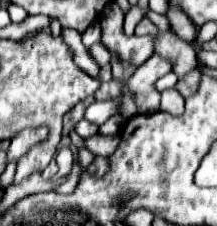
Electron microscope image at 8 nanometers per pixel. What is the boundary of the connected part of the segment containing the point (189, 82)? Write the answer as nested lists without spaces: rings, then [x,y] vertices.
[[[195,69],[195,71],[189,71],[183,79],[179,79],[177,85],[175,85],[175,89],[179,91],[179,95],[181,95],[183,99],[187,99],[187,97],[191,97],[191,95],[197,91],[199,81],[201,81],[201,71]]]

